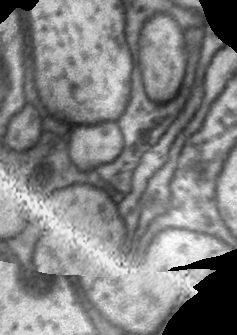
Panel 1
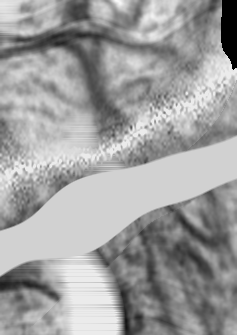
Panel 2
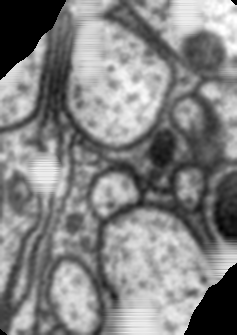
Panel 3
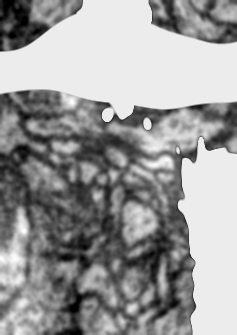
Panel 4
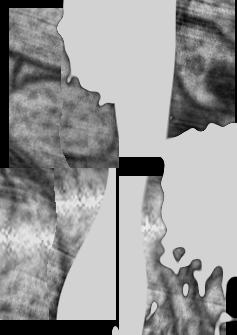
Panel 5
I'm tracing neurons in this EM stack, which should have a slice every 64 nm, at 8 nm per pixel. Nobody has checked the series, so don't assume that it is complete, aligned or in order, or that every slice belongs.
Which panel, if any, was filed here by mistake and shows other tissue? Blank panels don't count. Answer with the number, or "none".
4

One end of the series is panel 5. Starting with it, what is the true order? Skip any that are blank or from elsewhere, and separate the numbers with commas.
5, 2, 3, 1

